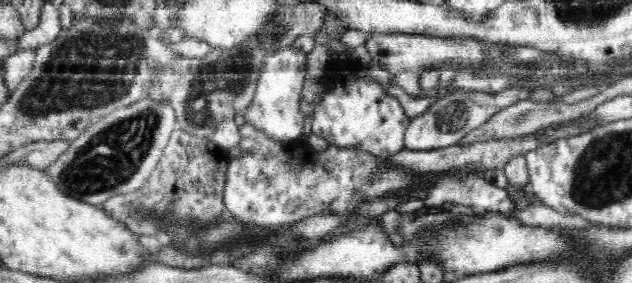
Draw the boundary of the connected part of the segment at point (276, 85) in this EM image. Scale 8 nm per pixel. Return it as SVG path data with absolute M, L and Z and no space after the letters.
M290 44L290 48L277 49L265 55L252 104L243 114L246 123L274 140L297 141L301 136L303 120L300 93L304 92L304 84L308 84L308 80L312 80L312 52L308 52L308 48Z

